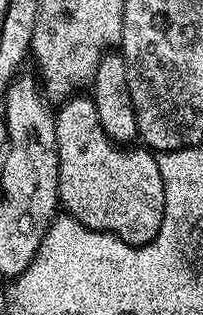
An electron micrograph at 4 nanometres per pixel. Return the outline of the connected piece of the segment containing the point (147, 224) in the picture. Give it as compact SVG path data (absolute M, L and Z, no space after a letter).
M90 95L67 97L57 106L54 122L61 208L86 229L114 233L129 245L154 241L164 219L164 179L160 179L157 156L145 147L119 147L100 125Z

